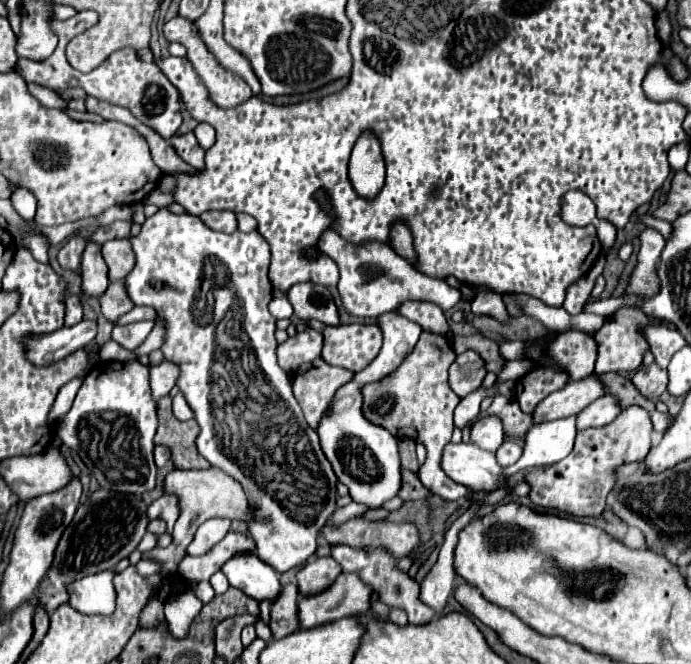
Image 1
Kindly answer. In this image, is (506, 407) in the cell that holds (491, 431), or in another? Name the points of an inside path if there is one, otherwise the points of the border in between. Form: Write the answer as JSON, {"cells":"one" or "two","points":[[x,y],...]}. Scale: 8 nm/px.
{"cells":"two","points":[[471,443],[470,432],[472,425],[478,422],[478,420],[481,420],[485,417],[497,416],[499,418],[499,421],[502,421],[505,435]]}

